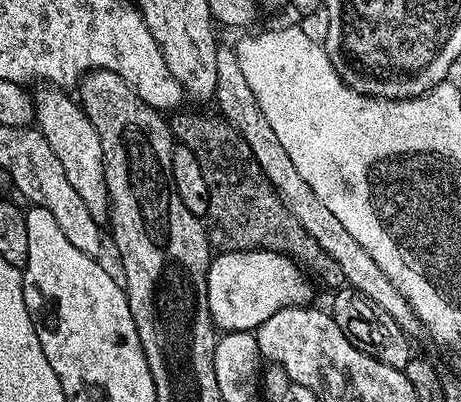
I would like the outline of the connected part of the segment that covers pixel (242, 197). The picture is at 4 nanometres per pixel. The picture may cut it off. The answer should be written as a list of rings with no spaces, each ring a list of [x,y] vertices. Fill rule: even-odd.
[[[182,112],[175,114],[180,114],[180,116],[170,117],[171,135],[178,143],[189,146],[189,150],[193,150],[193,154],[197,154],[197,162],[201,162],[201,174],[205,174],[205,183],[209,185],[207,216],[209,217],[212,249],[219,252],[281,252],[286,257],[298,261],[304,269],[310,270],[313,274],[315,271],[316,276],[325,287],[331,288],[330,290],[338,289],[344,283],[341,266],[337,266],[337,262],[333,262],[333,258],[329,258],[329,254],[325,254],[325,250],[321,250],[321,246],[317,246],[317,242],[305,230],[305,226],[301,226],[301,222],[297,222],[294,214],[283,204],[275,192],[275,187],[263,177],[259,163],[251,159],[249,142],[245,142],[242,134],[229,121],[218,115],[197,116],[193,112]],[[231,156],[239,159],[232,168]]]

